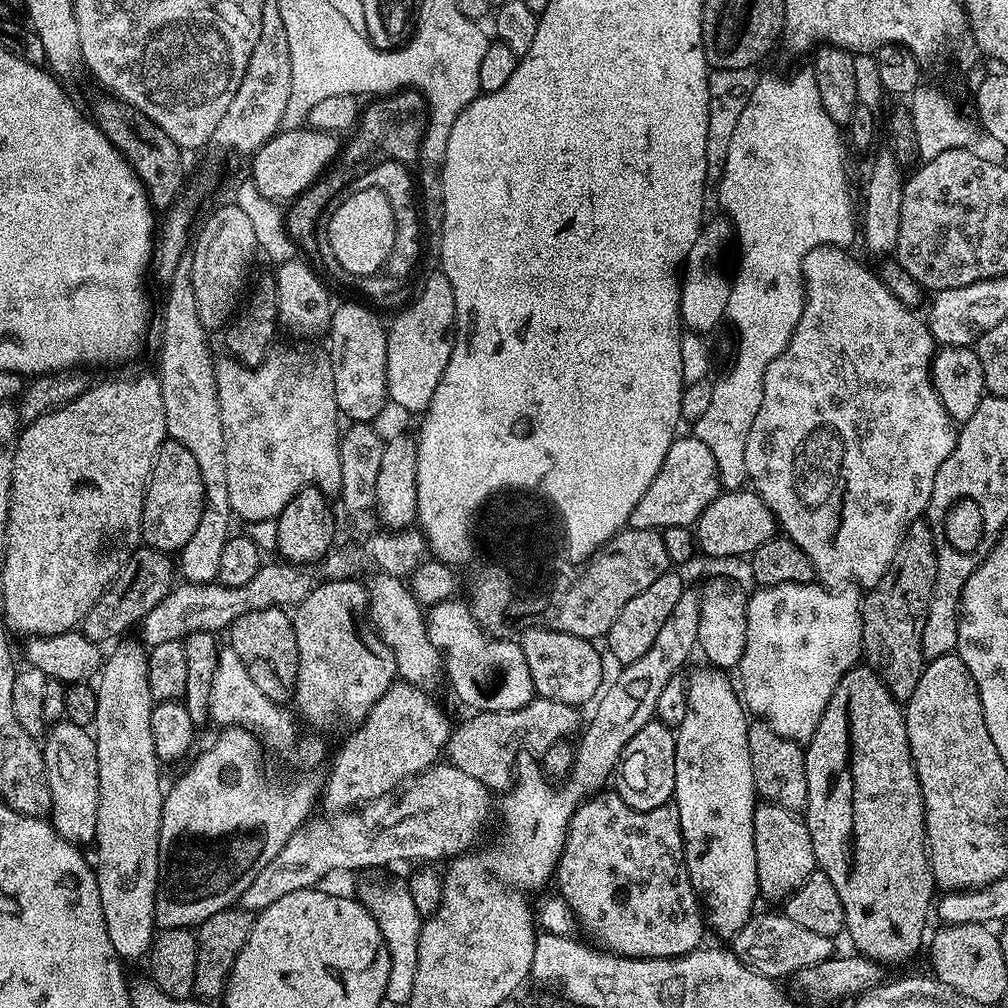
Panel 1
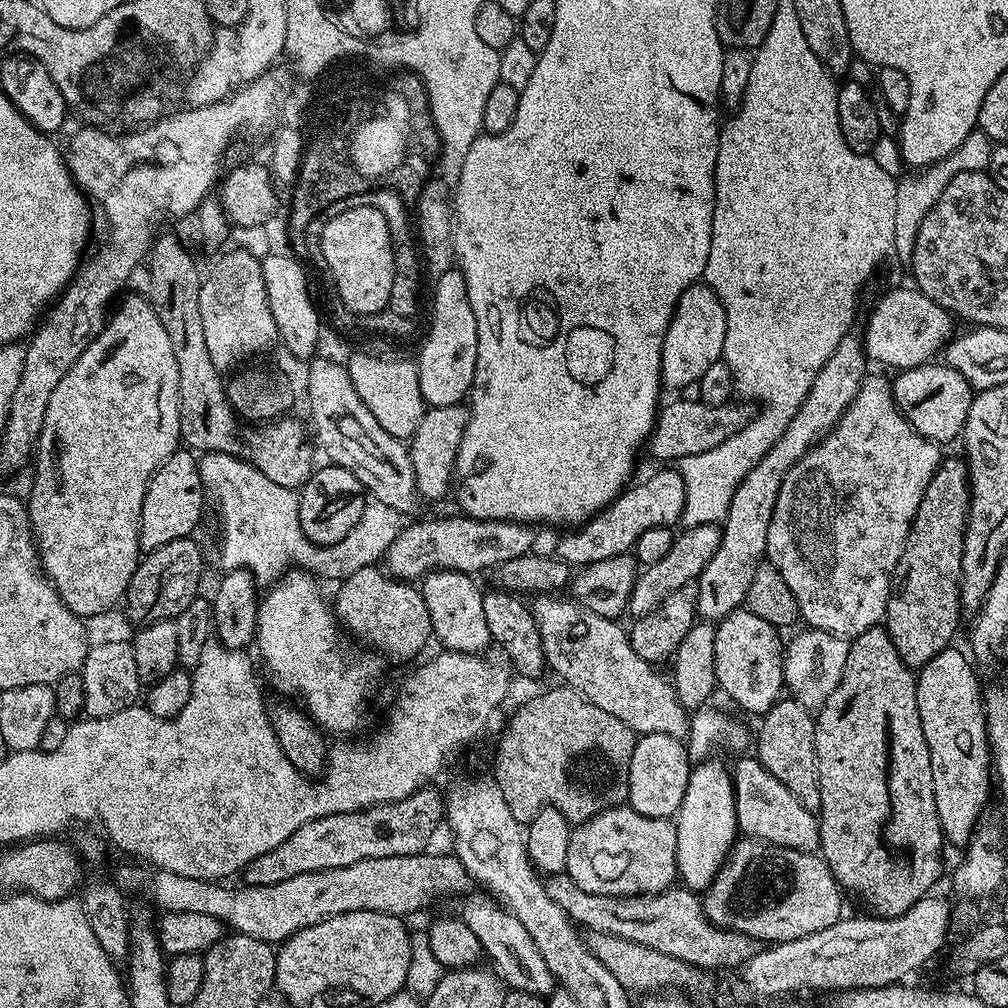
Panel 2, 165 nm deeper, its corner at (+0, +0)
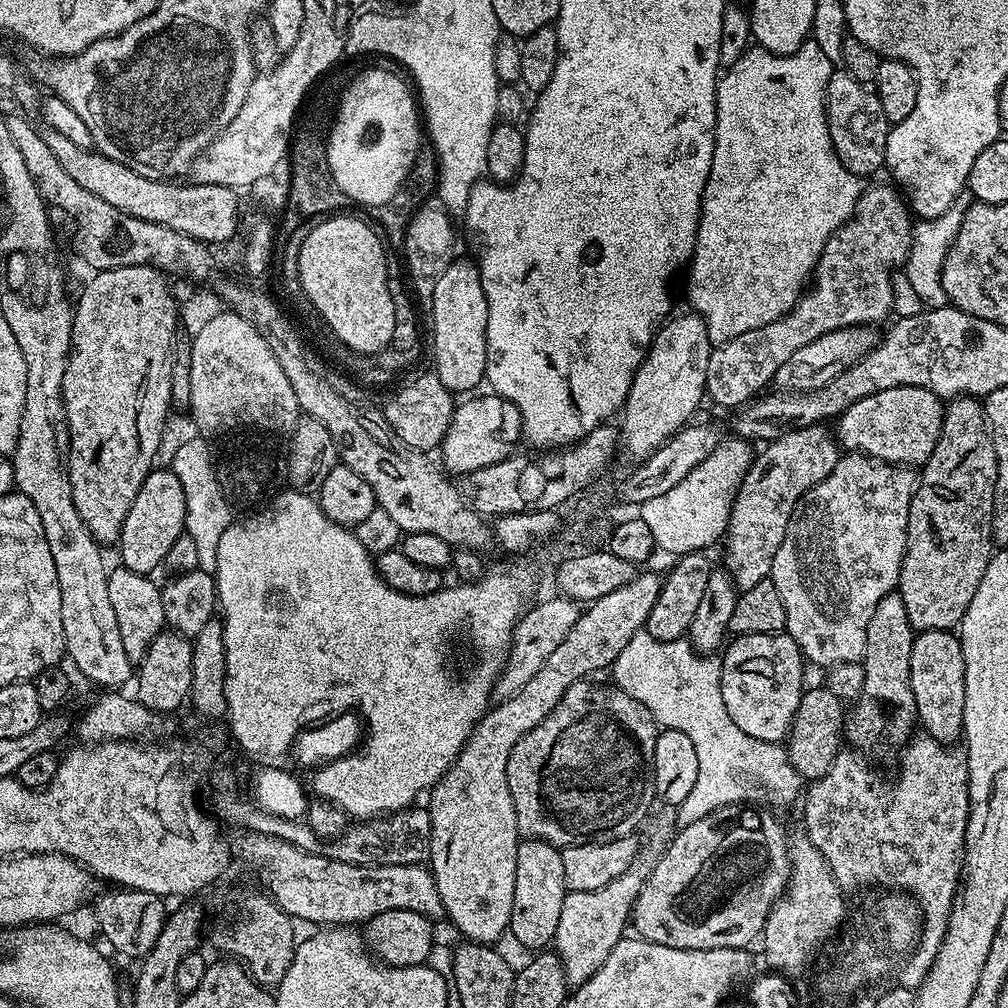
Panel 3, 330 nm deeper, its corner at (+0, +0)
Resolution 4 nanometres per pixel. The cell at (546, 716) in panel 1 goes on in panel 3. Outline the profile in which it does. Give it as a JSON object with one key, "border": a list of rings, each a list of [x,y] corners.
{"border":[[[585,678],[570,685],[566,694],[562,694],[562,702],[558,702],[558,706],[554,706],[554,710],[550,710],[548,717],[542,722],[538,722],[538,726],[534,726],[534,730],[530,730],[530,734],[523,736],[518,742],[518,746],[514,746],[514,750],[510,750],[510,758],[506,762],[506,782],[510,786],[510,798],[514,802],[514,814],[518,818],[518,830],[521,837],[530,840],[544,840],[561,850],[575,844],[586,844],[603,836],[615,838],[633,835],[637,831],[635,828],[647,818],[648,811],[652,808],[652,800],[657,799],[656,783],[652,773],[654,746],[658,735],[656,719],[652,717],[650,710],[646,710],[646,706],[642,706],[642,702],[630,698],[630,694],[626,694],[621,688],[617,688],[611,683],[608,683],[609,685],[591,684],[592,682],[591,679]]]}

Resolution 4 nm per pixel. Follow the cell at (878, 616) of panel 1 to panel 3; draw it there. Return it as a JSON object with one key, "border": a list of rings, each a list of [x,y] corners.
{"border":[[[957,396],[947,401],[944,409],[944,421],[942,422],[942,434],[938,434],[938,442],[930,454],[930,458],[919,469],[916,493],[912,495],[910,502],[910,514],[908,515],[908,545],[902,558],[900,567],[900,583],[898,591],[902,602],[906,606],[906,618],[910,618],[910,626],[916,632],[926,630],[952,630],[959,625],[960,620],[966,614],[970,601],[978,590],[978,582],[982,582],[982,574],[986,574],[986,566],[990,566],[994,551],[992,539],[992,523],[994,522],[994,486],[998,478],[998,458],[994,454],[994,442],[987,420],[984,419],[984,405],[974,396]]]}

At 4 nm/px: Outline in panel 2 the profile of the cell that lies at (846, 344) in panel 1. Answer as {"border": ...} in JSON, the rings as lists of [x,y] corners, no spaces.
{"border":[[[869,375],[858,390],[854,402],[850,402],[850,406],[842,414],[839,422],[832,427],[832,431],[823,440],[819,440],[801,460],[794,462],[794,466],[790,466],[790,470],[782,478],[778,498],[774,502],[774,514],[770,518],[770,534],[766,534],[768,547],[766,556],[778,570],[778,574],[782,574],[786,586],[790,586],[790,591],[794,593],[794,598],[798,602],[800,620],[807,627],[817,628],[835,636],[851,638],[877,627],[885,619],[888,595],[892,592],[892,573],[895,572],[900,561],[908,531],[914,522],[914,514],[918,514],[918,502],[922,502],[922,494],[926,494],[926,486],[930,486],[930,478],[940,467],[942,459],[940,452],[942,452],[941,445],[918,434],[897,408],[893,381],[887,380],[884,376]]]}

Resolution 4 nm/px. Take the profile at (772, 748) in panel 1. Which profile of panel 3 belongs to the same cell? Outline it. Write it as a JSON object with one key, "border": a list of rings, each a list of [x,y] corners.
{"border":[[[820,686],[820,688],[809,687],[805,691],[796,711],[792,729],[788,731],[786,737],[790,762],[794,766],[794,770],[805,781],[811,782],[822,778],[822,774],[826,774],[826,770],[830,770],[834,758],[842,750],[845,719],[845,701],[839,700],[829,688],[826,686]]]}

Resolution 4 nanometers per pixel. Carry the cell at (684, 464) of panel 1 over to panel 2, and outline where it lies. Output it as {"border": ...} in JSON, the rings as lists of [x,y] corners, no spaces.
{"border":[[[660,470],[638,486],[631,485],[592,519],[562,537],[557,557],[570,566],[583,566],[629,553],[644,530],[673,527],[686,502],[686,486],[679,470]]]}

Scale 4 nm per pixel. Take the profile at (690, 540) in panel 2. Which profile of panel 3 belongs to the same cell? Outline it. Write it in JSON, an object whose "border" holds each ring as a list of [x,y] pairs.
{"border":[[[641,571],[626,586],[621,586],[619,590],[613,590],[611,594],[605,594],[604,597],[591,601],[581,611],[578,622],[574,622],[574,626],[570,630],[570,634],[566,634],[566,638],[562,638],[562,643],[550,654],[550,658],[546,658],[546,662],[542,664],[542,670],[538,670],[538,674],[534,674],[534,678],[530,678],[530,682],[526,682],[526,686],[522,686],[514,695],[501,699],[495,706],[489,707],[485,712],[483,719],[476,724],[472,730],[472,736],[464,744],[464,749],[458,754],[458,758],[448,768],[448,773],[441,778],[436,787],[431,789],[432,804],[427,805],[428,813],[432,815],[432,855],[430,857],[430,871],[434,882],[438,886],[438,892],[442,898],[444,913],[447,919],[452,919],[452,924],[458,931],[464,935],[465,941],[473,944],[485,944],[487,946],[499,945],[499,940],[506,936],[509,931],[508,923],[510,922],[510,914],[514,906],[514,874],[518,870],[518,846],[522,839],[518,830],[518,818],[514,814],[514,802],[510,798],[510,786],[506,782],[506,762],[510,758],[510,750],[514,750],[514,746],[518,746],[518,742],[526,734],[530,734],[530,730],[534,730],[534,726],[538,726],[538,722],[542,722],[550,714],[550,710],[554,710],[554,706],[558,706],[558,702],[562,702],[562,694],[566,694],[566,690],[572,684],[578,683],[580,680],[591,677],[591,672],[600,672],[611,669],[614,661],[618,658],[618,654],[622,654],[626,642],[630,642],[630,638],[634,638],[634,634],[641,631],[647,625],[650,618],[650,610],[654,610],[654,602],[658,602],[658,594],[660,593],[660,585],[662,583],[661,573]]]}

